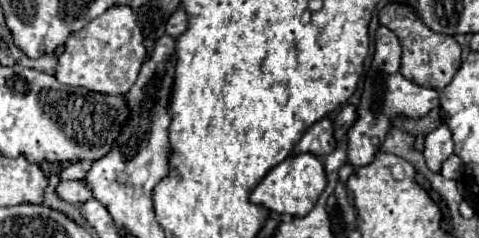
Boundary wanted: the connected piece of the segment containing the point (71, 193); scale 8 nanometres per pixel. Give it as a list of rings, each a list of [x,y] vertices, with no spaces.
[[[82,180],[76,182],[60,182],[56,186],[58,198],[70,202],[70,204],[82,204],[90,198],[90,190],[86,190],[86,184]]]

